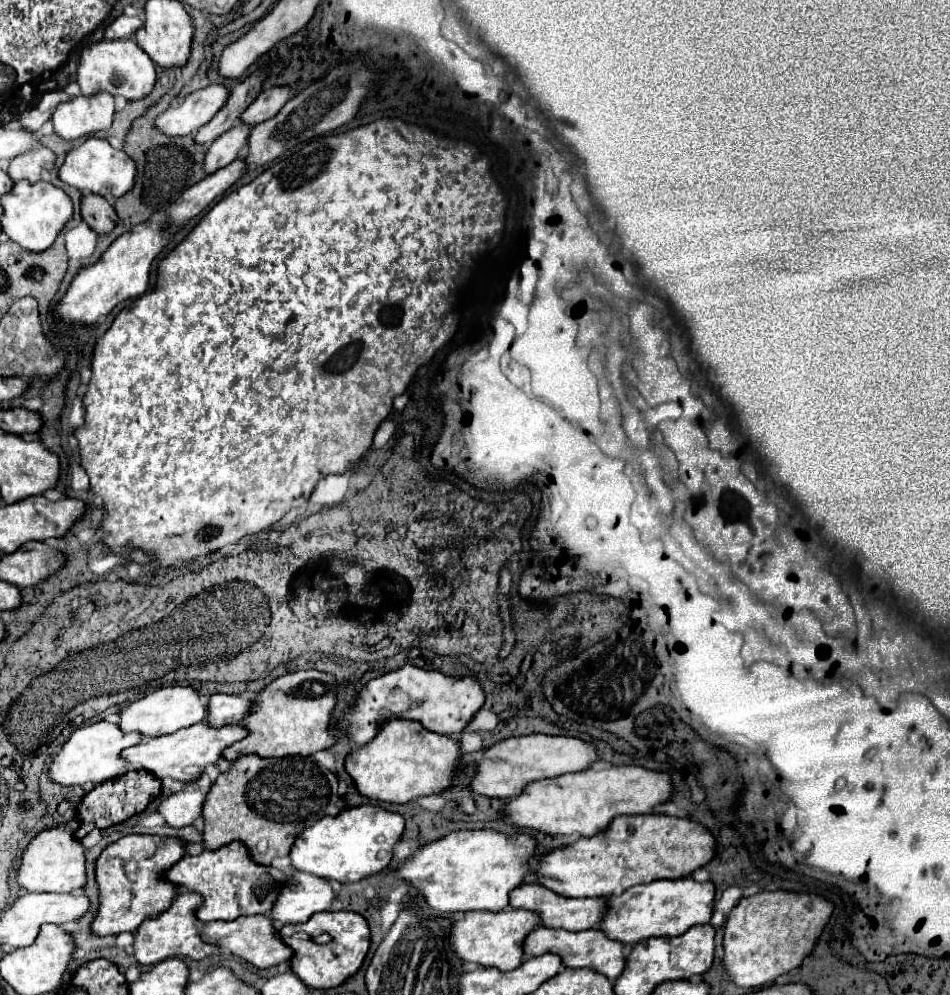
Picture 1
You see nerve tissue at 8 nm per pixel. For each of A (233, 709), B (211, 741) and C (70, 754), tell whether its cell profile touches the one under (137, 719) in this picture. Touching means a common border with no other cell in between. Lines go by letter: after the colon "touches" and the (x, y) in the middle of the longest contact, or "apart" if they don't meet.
A: touches (206, 709)
B: touches (176, 730)
C: touches (131, 731)

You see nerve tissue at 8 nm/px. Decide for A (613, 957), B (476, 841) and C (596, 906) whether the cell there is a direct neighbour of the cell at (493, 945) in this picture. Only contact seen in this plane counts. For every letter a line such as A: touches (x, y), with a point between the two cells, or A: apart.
A: touches (525, 939)
B: touches (489, 910)
C: touches (529, 910)

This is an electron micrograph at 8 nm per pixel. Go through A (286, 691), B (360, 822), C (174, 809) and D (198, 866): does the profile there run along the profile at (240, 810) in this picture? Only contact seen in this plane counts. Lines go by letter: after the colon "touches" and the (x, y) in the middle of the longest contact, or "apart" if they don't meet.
A: touches (272, 756)
B: touches (310, 826)
C: touches (205, 800)
D: touches (246, 849)

